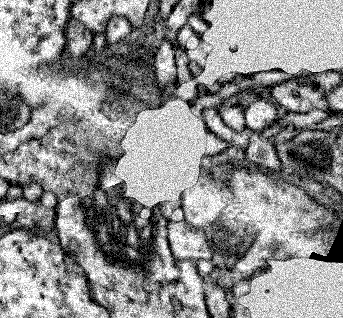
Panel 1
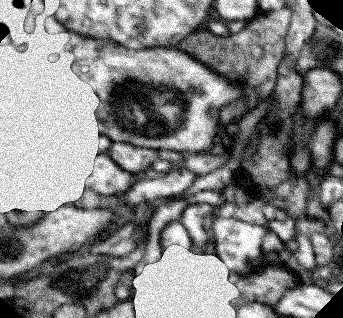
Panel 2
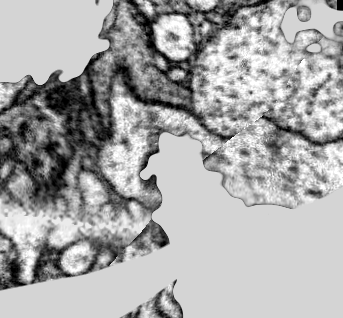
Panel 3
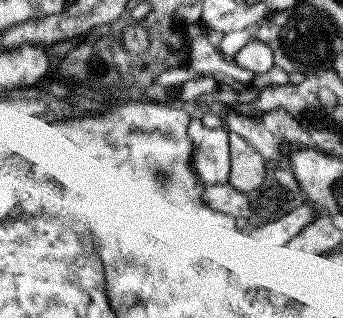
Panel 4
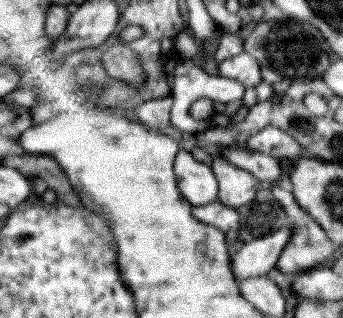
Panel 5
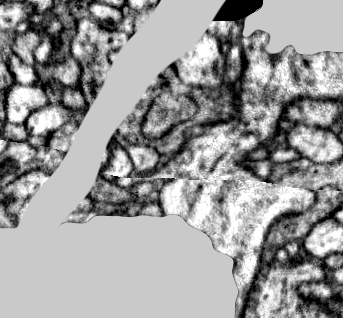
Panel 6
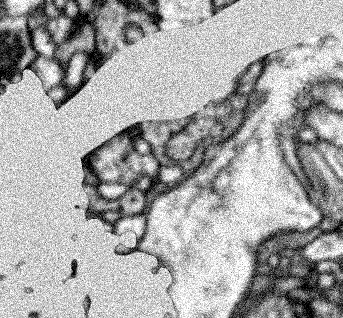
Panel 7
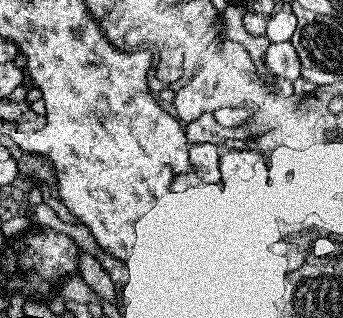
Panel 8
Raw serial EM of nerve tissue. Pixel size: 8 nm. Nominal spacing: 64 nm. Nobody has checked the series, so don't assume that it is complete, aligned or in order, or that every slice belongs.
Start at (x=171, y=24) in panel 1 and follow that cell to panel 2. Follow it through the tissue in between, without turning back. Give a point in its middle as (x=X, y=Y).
(x=305, y=255)

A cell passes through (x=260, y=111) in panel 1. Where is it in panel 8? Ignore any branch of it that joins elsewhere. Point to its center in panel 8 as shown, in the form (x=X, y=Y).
(x=281, y=60)

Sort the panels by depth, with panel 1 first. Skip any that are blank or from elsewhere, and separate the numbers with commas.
1, 2, 3, 4, 5, 6, 7, 8

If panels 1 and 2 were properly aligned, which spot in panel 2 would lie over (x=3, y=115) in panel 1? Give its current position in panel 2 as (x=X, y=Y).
(x=320, y=51)

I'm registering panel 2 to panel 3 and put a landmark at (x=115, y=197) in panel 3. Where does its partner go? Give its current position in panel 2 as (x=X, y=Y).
(x=178, y=159)

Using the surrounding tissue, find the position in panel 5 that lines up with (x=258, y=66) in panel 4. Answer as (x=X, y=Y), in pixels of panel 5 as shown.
(x=241, y=82)

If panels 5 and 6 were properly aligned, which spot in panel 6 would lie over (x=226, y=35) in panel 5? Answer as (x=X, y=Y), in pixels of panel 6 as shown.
(x=32, y=64)

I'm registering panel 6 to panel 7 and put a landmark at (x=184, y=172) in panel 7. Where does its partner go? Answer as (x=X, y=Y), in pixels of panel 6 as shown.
(x=157, y=156)

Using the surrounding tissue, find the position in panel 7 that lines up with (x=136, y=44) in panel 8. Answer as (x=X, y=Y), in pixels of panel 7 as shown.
(x=211, y=133)

